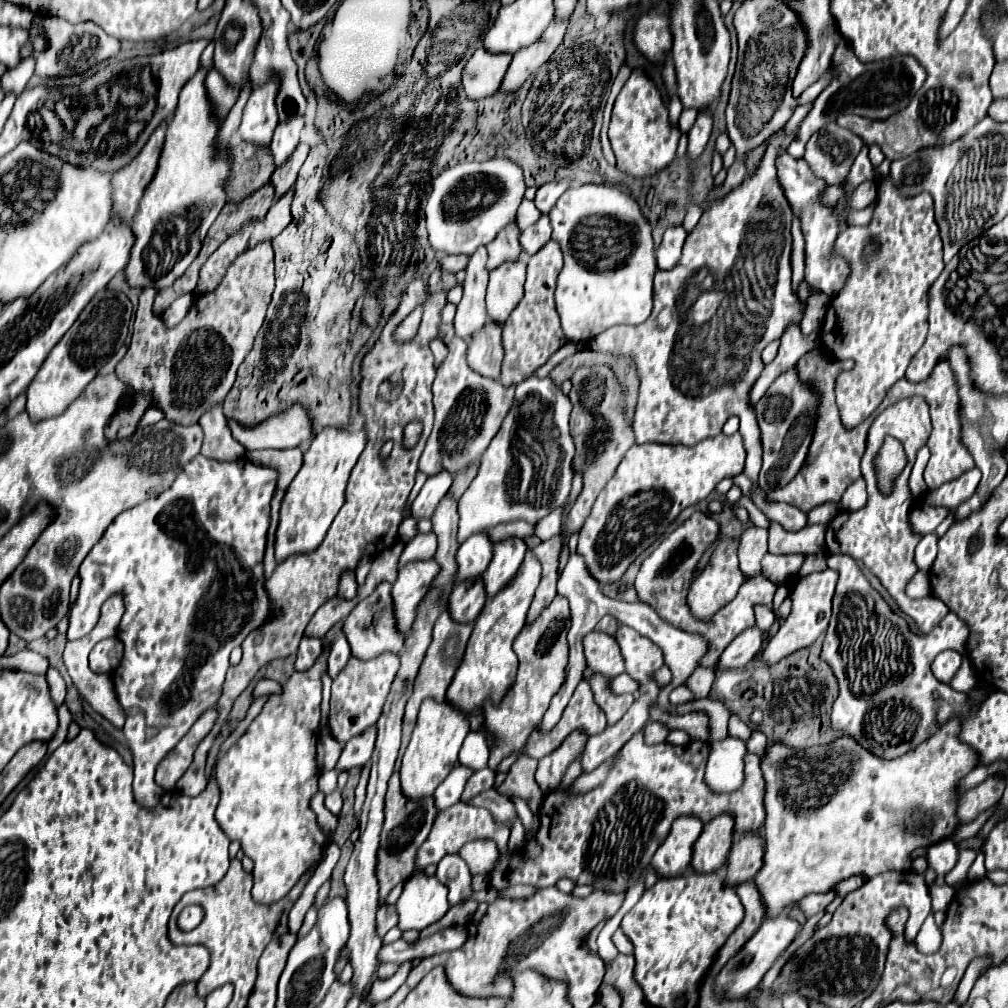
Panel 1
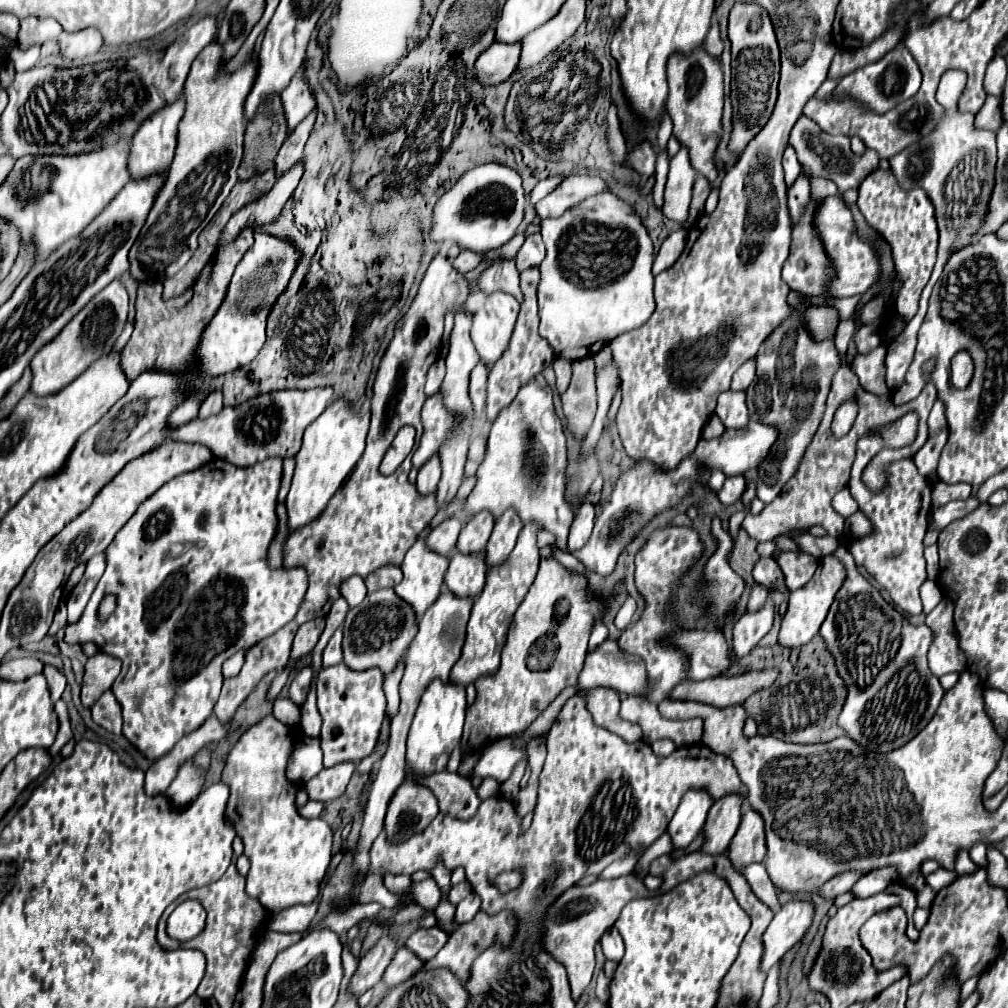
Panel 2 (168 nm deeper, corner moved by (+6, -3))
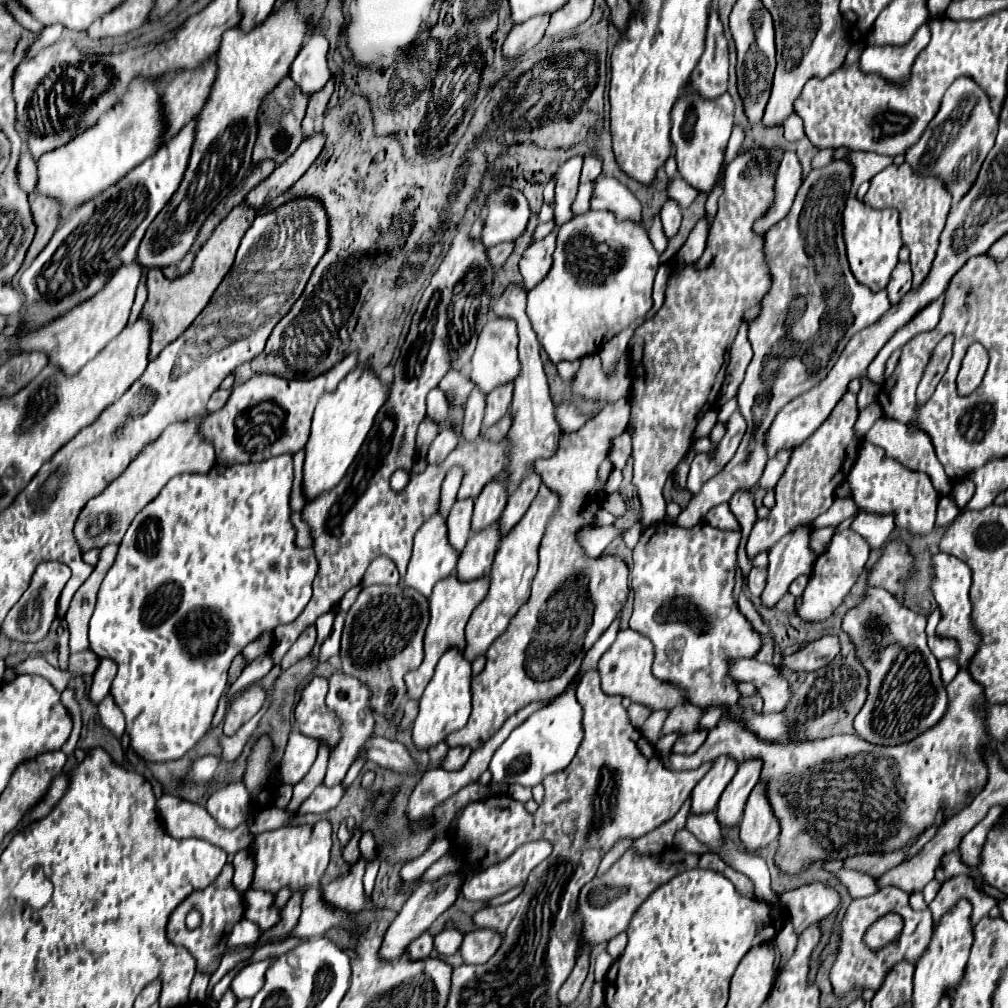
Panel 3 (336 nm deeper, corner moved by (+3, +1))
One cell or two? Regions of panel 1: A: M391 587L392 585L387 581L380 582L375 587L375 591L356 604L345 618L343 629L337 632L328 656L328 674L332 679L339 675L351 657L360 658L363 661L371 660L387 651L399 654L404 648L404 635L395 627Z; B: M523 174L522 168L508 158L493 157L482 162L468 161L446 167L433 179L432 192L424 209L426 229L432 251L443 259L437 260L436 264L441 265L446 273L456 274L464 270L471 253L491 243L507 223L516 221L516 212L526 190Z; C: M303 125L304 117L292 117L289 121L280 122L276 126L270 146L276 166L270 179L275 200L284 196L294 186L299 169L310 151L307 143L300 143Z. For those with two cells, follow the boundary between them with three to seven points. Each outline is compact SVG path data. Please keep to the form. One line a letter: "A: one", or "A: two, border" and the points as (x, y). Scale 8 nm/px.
A: two, border (342, 631), (348, 644), (352, 656)
B: two, border (440, 254), (462, 253), (468, 256)
C: two, border (300, 143), (288, 158), (276, 167)

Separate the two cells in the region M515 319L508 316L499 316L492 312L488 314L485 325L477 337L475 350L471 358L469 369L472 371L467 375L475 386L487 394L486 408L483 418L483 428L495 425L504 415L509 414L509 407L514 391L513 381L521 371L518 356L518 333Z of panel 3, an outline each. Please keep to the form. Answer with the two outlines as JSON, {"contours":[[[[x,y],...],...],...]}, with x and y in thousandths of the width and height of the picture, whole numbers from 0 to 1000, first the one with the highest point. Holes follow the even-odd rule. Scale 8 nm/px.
{"contours":[[[[488,310],[484,312],[481,322],[473,334],[471,347],[467,355],[465,366],[468,368],[463,372],[471,383],[475,384],[480,391],[489,388],[489,385],[494,382],[509,379],[517,368],[515,353],[514,353],[514,330],[511,316],[504,313],[495,313]]],[[[502,379],[483,390],[482,405],[479,415],[479,425],[491,422],[500,412],[505,411],[510,380]]]]}

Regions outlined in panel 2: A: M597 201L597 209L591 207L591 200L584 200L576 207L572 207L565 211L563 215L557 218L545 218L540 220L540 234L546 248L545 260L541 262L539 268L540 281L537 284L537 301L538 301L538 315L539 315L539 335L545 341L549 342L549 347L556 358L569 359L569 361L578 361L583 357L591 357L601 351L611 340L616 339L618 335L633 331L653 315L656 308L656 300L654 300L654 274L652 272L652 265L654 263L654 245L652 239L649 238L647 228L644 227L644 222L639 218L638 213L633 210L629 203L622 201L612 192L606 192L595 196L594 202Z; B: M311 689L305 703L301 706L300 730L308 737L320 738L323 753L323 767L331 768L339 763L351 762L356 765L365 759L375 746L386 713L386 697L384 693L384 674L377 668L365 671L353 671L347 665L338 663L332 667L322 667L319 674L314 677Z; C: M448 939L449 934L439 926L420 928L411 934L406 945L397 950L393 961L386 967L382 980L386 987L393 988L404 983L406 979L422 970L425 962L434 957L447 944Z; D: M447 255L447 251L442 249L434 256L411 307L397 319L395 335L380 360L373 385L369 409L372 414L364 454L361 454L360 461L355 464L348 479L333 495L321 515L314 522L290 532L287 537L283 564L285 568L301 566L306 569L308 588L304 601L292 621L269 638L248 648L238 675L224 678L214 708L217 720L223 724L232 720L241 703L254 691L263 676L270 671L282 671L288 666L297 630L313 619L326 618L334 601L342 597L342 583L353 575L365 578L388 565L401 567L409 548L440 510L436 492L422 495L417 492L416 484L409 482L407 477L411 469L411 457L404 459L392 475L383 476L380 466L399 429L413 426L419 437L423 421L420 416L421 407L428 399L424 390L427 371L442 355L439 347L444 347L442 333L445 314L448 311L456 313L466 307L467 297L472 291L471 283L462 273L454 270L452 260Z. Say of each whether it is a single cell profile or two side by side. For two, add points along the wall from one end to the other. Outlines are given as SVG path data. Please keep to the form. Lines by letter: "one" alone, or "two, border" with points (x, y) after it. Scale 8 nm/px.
A: one
B: two, border (315, 676), (316, 706), (322, 718), (320, 737)
C: two, border (405, 946), (416, 953), (426, 961)
D: one

